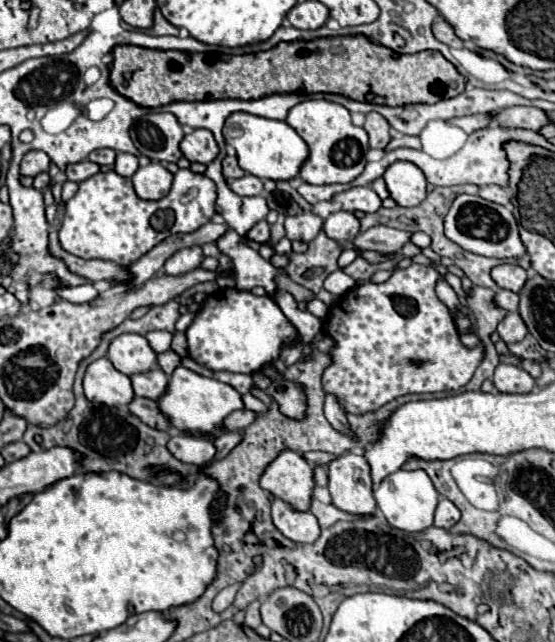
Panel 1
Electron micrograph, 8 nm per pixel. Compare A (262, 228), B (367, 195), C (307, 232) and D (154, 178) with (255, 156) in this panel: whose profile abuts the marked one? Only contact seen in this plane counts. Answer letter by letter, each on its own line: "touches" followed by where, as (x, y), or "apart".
A: apart
B: apart
C: apart
D: apart

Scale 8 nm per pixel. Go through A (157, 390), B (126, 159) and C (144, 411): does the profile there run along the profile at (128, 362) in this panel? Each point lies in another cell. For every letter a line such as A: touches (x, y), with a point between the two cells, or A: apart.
A: touches (143, 373)
B: apart
C: apart

